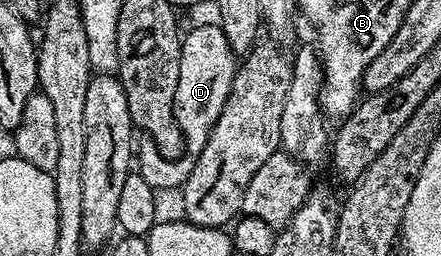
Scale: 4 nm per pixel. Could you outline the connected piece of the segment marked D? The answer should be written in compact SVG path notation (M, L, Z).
M218 23L199 24L191 33L182 37L181 70L177 78L177 94L175 95L175 121L183 135L185 152L181 158L166 160L159 152L159 147L150 138L143 138L137 144L137 171L156 190L162 188L182 189L183 183L193 174L193 166L205 150L205 142L229 98L229 90L233 86L233 78L237 67L235 51L229 46L229 38L225 38L223 29Z

